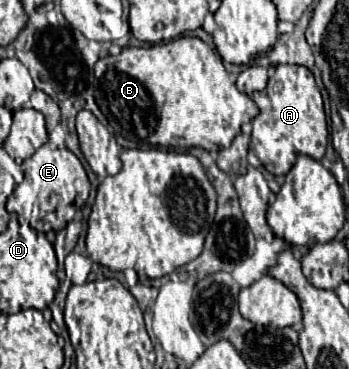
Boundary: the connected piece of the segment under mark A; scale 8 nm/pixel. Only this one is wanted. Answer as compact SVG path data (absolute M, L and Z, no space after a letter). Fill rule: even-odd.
M276 66L274 74L268 80L268 86L262 92L252 94L252 100L258 106L258 116L252 120L252 142L258 160L262 166L274 174L284 176L296 160L296 152L322 160L328 144L328 126L326 112L320 90L314 82L314 76L304 66Z

